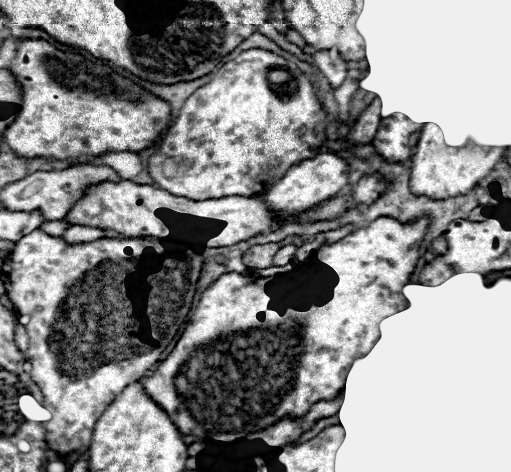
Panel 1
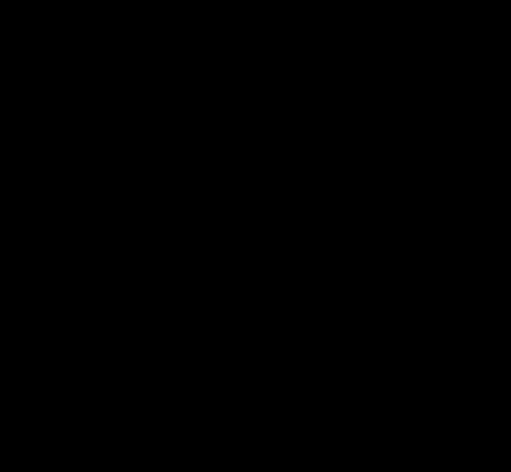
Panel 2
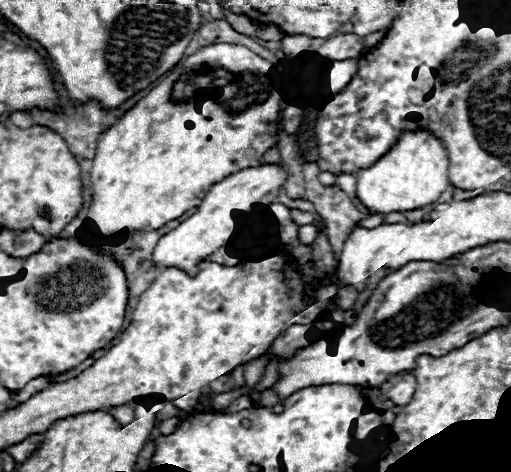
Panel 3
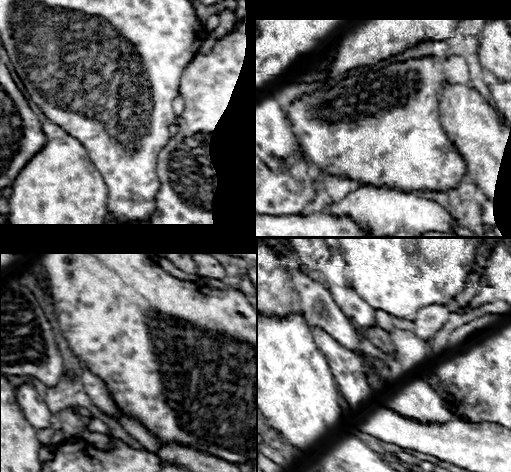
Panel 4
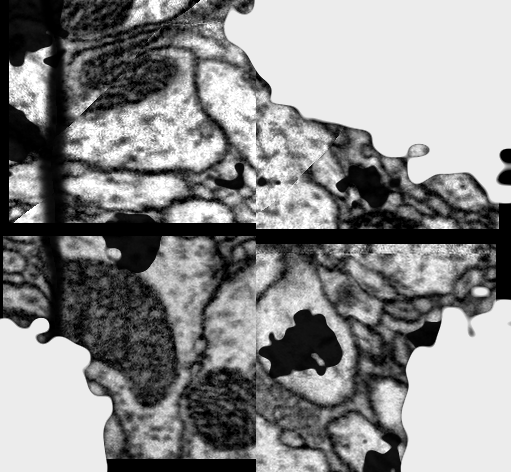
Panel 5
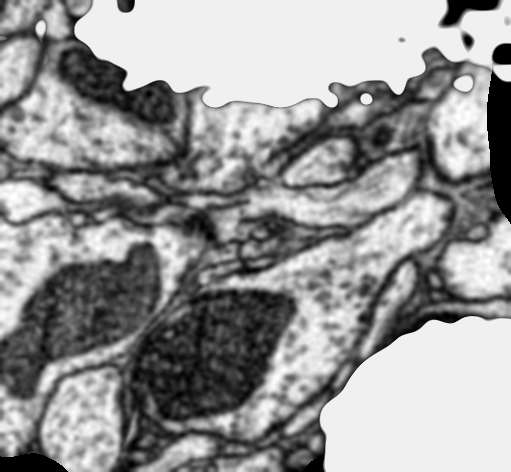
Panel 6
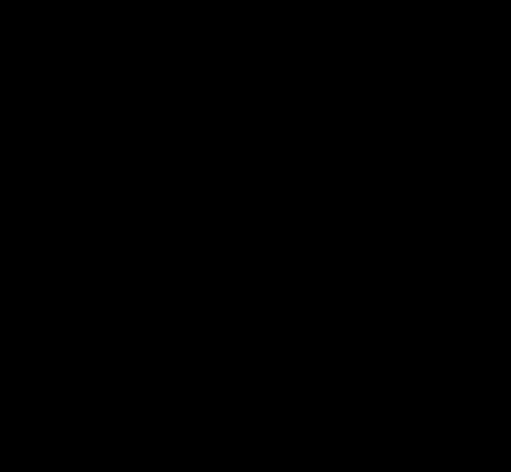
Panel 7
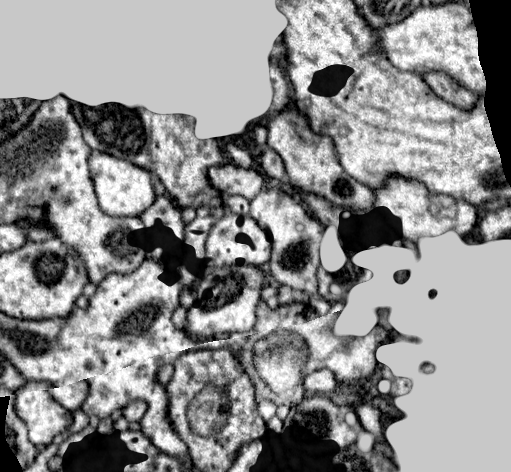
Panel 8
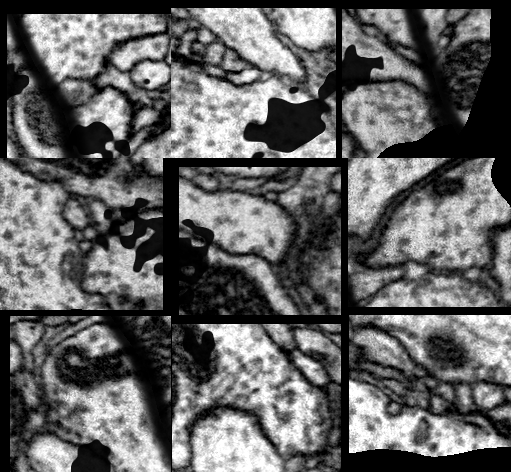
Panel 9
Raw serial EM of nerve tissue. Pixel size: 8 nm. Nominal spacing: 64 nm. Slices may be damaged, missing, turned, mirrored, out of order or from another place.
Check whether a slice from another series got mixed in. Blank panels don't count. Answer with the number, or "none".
8

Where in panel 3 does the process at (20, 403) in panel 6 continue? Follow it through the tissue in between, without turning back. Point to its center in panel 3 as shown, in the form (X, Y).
(44, 315)

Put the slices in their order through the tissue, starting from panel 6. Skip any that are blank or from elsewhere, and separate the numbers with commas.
6, 5, 4, 1, 9, 3

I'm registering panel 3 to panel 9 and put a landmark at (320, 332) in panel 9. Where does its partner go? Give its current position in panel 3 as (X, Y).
(332, 39)

